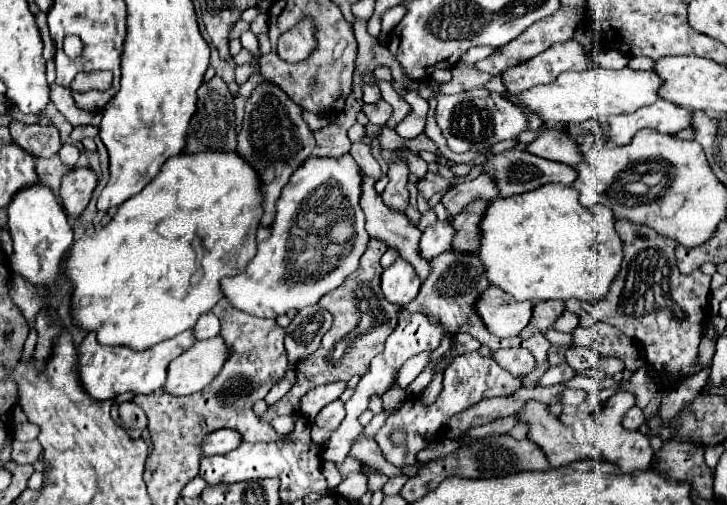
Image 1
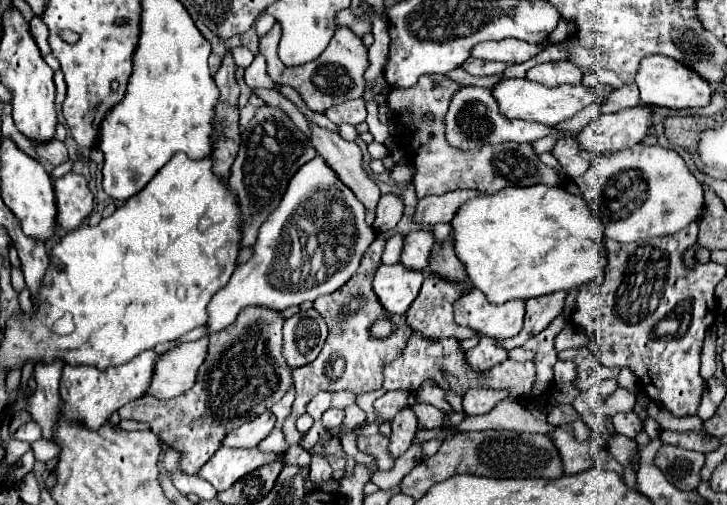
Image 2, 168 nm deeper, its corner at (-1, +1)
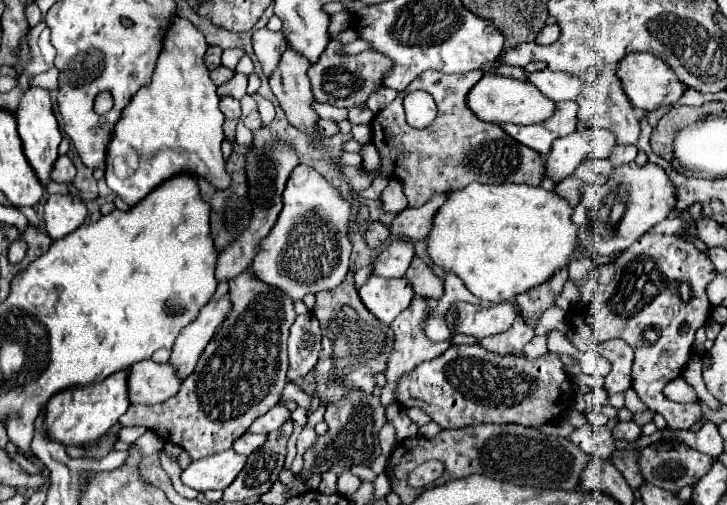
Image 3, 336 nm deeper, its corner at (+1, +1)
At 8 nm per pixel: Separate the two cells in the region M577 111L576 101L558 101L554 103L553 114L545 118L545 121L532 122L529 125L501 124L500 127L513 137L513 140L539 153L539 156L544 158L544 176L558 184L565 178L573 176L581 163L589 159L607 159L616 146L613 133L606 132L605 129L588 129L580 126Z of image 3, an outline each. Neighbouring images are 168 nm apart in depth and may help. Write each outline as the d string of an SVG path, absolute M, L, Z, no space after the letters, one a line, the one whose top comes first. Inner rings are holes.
M558 101L554 103L553 114L545 118L545 121L532 122L529 125L501 124L500 127L513 137L513 140L534 149L541 158L546 158L556 139L576 132L579 126L577 111L576 101Z
M579 125L576 132L553 142L549 154L544 158L544 176L558 184L573 176L581 163L589 159L607 159L615 146L613 133Z

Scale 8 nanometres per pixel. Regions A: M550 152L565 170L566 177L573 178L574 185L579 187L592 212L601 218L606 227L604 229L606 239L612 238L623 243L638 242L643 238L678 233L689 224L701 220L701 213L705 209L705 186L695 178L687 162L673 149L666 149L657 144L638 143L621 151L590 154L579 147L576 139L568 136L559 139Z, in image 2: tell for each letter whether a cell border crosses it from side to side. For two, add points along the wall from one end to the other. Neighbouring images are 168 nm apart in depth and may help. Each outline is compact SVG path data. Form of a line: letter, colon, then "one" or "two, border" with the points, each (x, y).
A: two, border (592, 154), (586, 171), (573, 178)

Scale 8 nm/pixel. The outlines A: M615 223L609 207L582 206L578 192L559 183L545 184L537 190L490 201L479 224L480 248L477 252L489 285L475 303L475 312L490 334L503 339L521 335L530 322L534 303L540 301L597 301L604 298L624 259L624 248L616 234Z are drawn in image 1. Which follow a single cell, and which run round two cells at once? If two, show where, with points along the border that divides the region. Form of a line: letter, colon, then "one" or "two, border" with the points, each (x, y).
A: two, border (489, 285), (499, 287), (516, 299), (529, 299), (533, 303)

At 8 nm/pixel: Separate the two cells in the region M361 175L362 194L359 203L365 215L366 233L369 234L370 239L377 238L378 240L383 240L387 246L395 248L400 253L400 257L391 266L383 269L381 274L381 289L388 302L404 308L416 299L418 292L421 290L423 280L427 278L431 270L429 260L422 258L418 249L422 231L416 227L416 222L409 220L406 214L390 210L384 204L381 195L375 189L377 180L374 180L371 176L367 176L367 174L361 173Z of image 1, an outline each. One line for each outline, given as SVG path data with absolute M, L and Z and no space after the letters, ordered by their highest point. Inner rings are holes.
M361 173L361 175L362 194L359 203L365 215L366 233L369 234L370 239L377 238L378 240L383 240L387 246L398 250L400 257L410 262L410 265L415 268L415 272L418 274L420 280L425 280L425 278L428 276L428 273L430 273L431 268L429 260L422 258L418 249L422 231L416 227L416 222L409 220L406 214L390 210L390 208L384 204L381 195L379 195L375 189L375 183L377 180L374 180L374 178L371 178L371 176L367 176L367 174Z
M402 257L383 269L381 274L381 289L386 300L401 308L416 299L422 282L415 268Z

